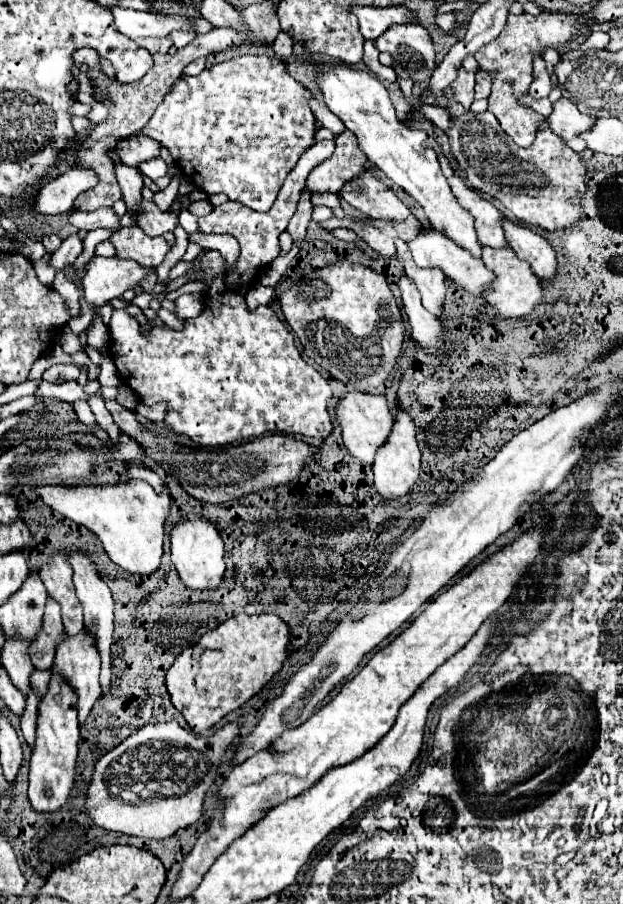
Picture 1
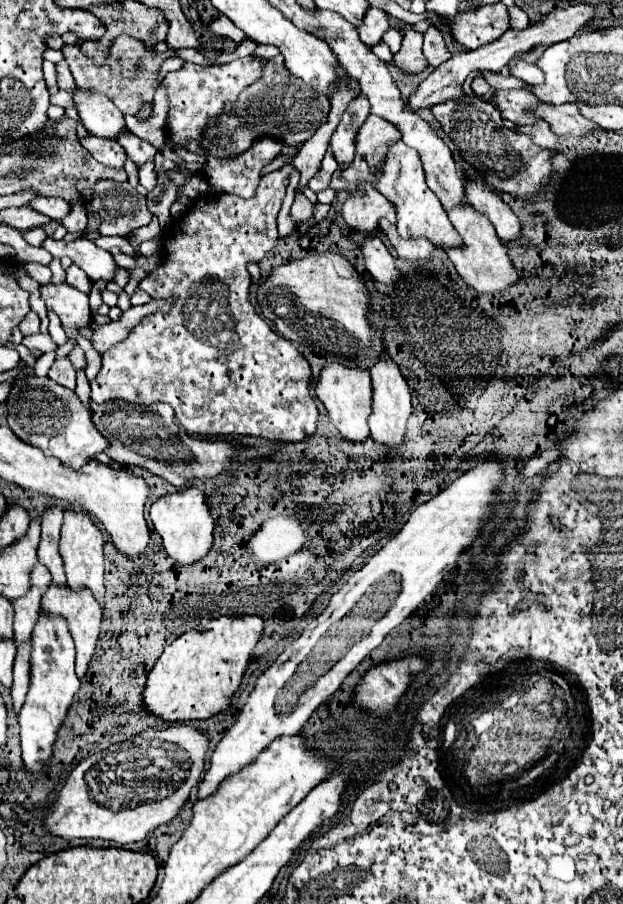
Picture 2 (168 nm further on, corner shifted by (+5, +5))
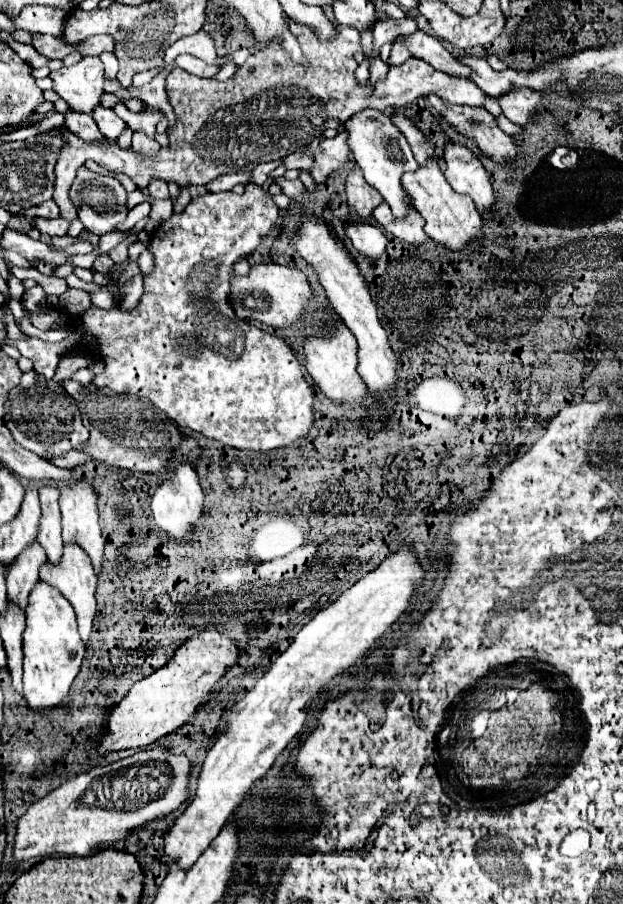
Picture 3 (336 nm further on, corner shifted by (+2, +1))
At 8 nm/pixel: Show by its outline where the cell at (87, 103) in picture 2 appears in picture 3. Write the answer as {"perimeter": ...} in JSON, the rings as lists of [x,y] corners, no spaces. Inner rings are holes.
{"perimeter":[[[86,57],[72,67],[50,71],[52,89],[76,111],[92,115],[104,93],[104,65],[98,57]]]}

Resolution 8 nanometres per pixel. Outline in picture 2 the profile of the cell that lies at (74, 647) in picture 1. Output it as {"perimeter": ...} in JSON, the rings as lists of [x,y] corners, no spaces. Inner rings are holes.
{"perimeter":[[[51,583],[49,591],[45,593],[43,597],[43,609],[49,617],[63,617],[67,621],[67,627],[69,627],[69,633],[75,641],[75,649],[77,649],[77,659],[75,659],[75,665],[77,665],[77,677],[81,681],[87,679],[87,669],[89,669],[89,663],[93,659],[93,653],[95,653],[95,643],[99,639],[99,625],[101,625],[101,607],[97,605],[97,601],[91,597],[89,591],[81,591],[81,593],[73,593],[73,589],[65,587],[65,589],[59,589],[59,585]]]}

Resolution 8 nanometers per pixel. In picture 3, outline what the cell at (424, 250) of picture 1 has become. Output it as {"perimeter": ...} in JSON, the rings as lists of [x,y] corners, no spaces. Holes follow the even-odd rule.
{"perimeter":[[[362,109],[358,113],[354,113],[346,123],[344,123],[346,131],[348,131],[348,147],[354,155],[354,161],[358,163],[358,167],[364,173],[364,179],[376,187],[380,191],[380,195],[384,197],[384,201],[390,205],[392,213],[396,217],[404,217],[406,213],[406,205],[404,205],[404,197],[406,191],[402,187],[402,173],[406,171],[414,171],[418,167],[412,149],[406,141],[406,137],[400,133],[400,129],[392,123],[390,115],[384,111],[376,111],[376,109]]]}

